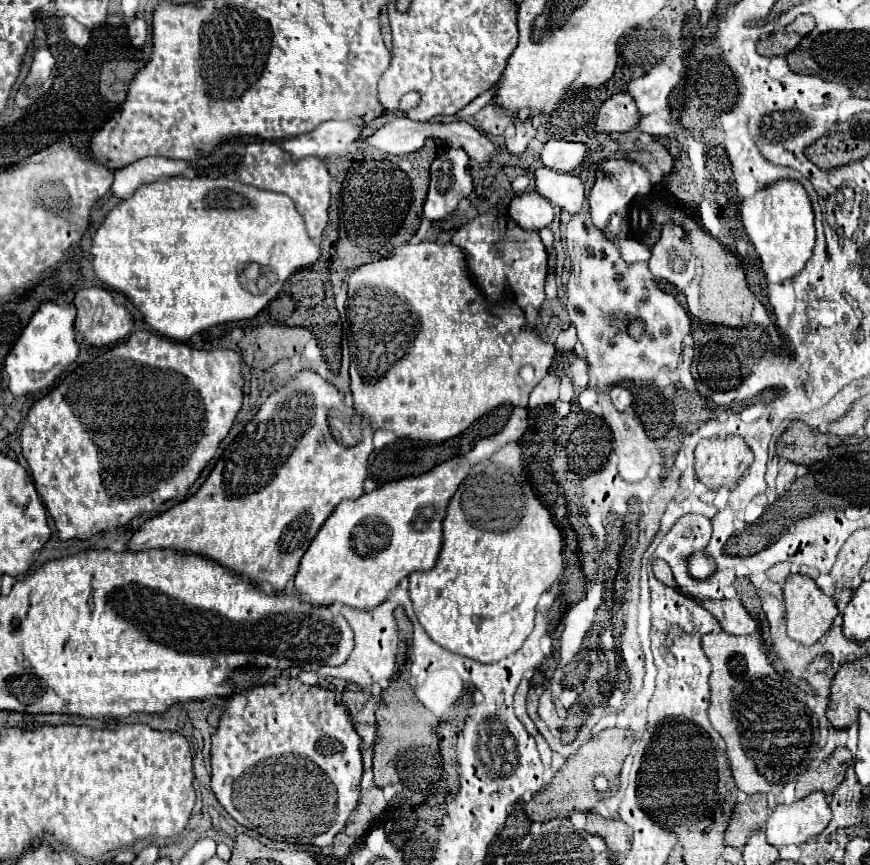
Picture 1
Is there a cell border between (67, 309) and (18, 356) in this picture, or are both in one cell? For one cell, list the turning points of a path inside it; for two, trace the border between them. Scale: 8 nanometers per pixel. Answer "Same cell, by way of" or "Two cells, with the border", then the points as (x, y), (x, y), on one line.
Same cell, by way of (24, 360)

